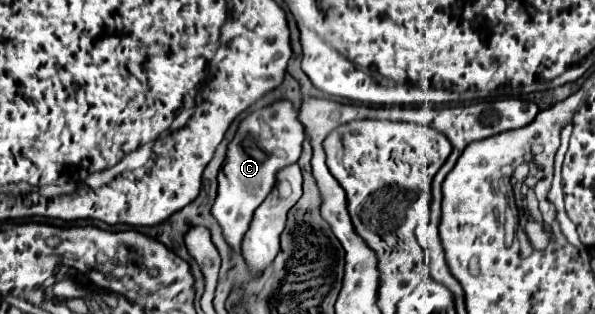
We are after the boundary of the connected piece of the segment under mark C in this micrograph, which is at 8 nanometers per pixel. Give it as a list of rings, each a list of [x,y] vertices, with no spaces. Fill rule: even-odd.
[[[286,100],[256,110],[240,122],[238,132],[228,146],[224,166],[218,174],[218,196],[212,206],[212,216],[218,220],[224,240],[228,242],[232,252],[240,252],[242,238],[250,228],[256,208],[266,200],[266,196],[272,192],[276,184],[276,174],[282,168],[298,162],[302,154],[302,142],[304,142],[304,126],[298,120],[298,108]],[[264,122],[274,132],[270,140],[260,138],[260,126]]]

